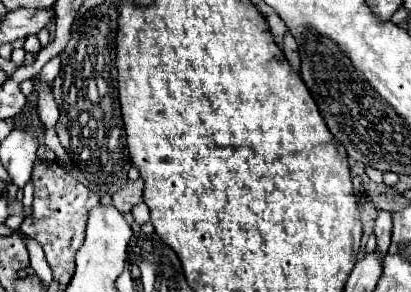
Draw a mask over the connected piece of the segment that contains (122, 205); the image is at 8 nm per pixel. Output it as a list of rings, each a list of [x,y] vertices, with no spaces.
[[[141,178],[135,182],[129,180],[121,190],[113,194],[113,206],[119,212],[131,212],[131,208],[139,202],[143,202],[143,180]]]

